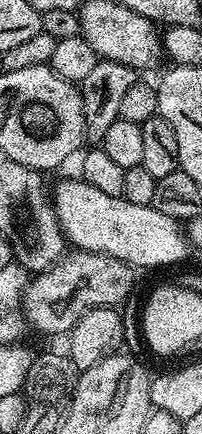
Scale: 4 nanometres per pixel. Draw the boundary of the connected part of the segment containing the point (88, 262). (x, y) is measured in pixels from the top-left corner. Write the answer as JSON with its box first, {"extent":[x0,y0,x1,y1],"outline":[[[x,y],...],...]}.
{"extent":[23,251,136,336],"outline":[[[72,251],[54,267],[38,273],[28,283],[23,298],[27,323],[51,336],[70,333],[71,328],[91,308],[114,308],[131,292],[136,273],[131,265],[100,252]]]}

